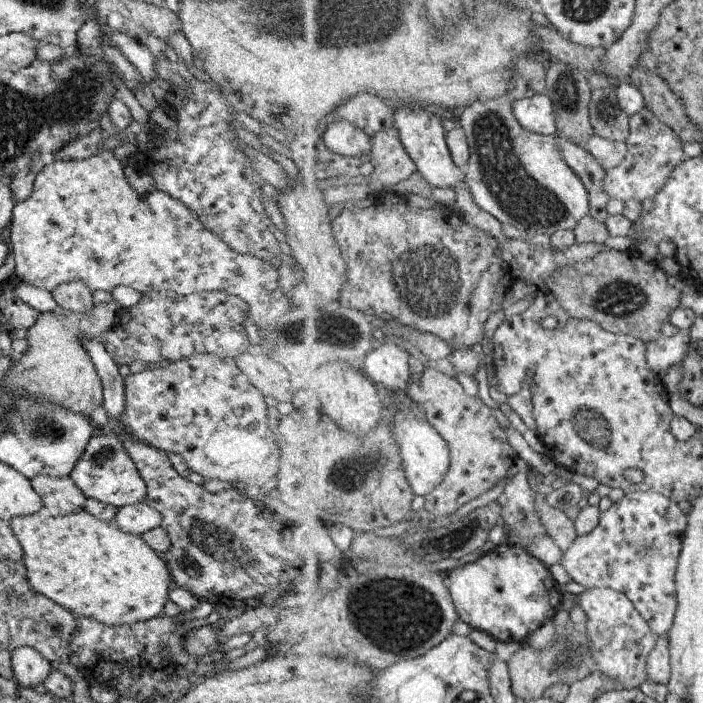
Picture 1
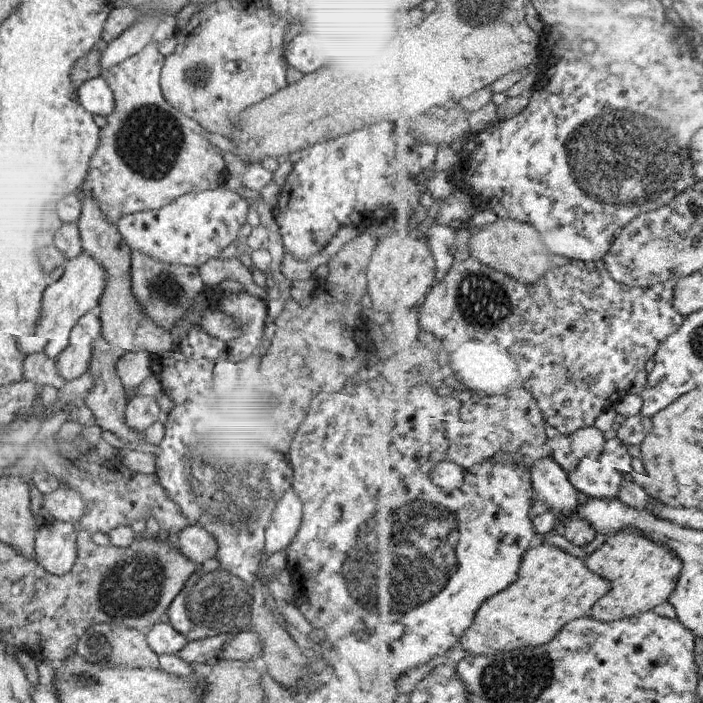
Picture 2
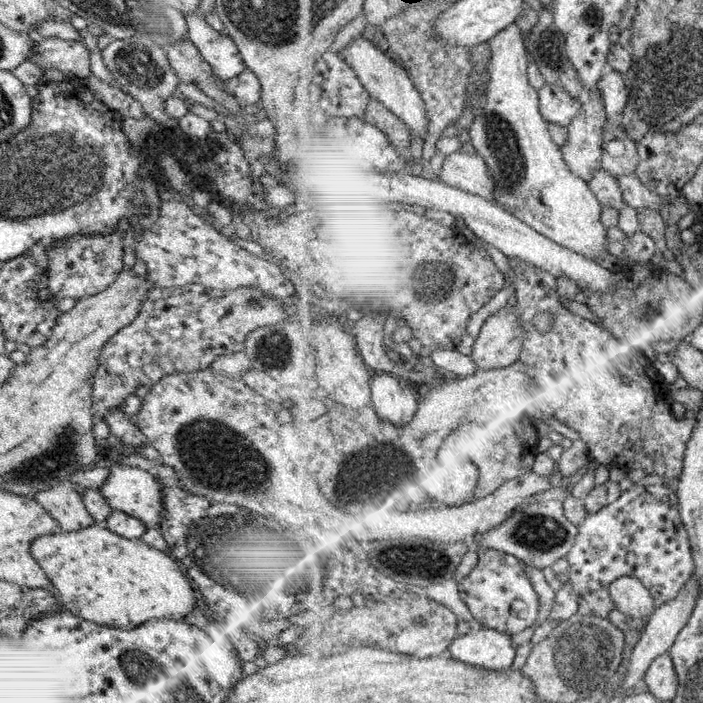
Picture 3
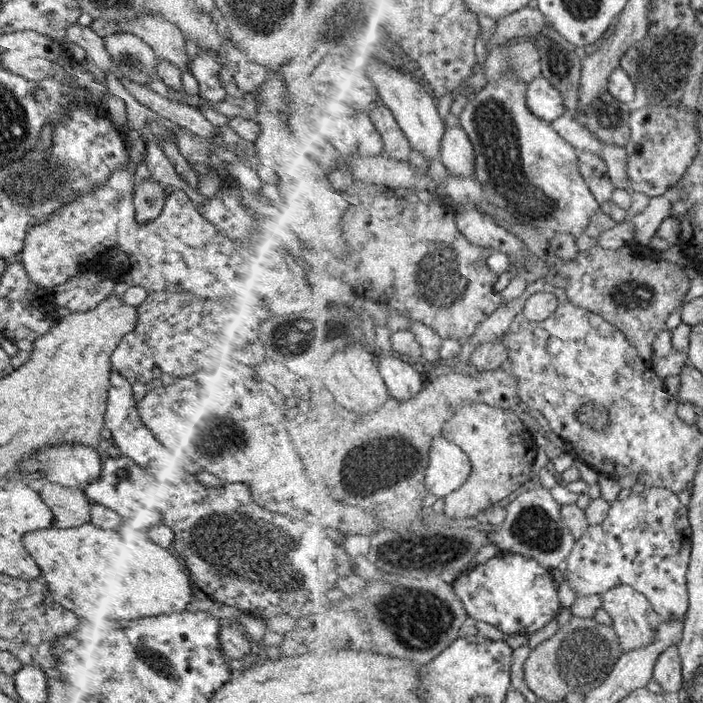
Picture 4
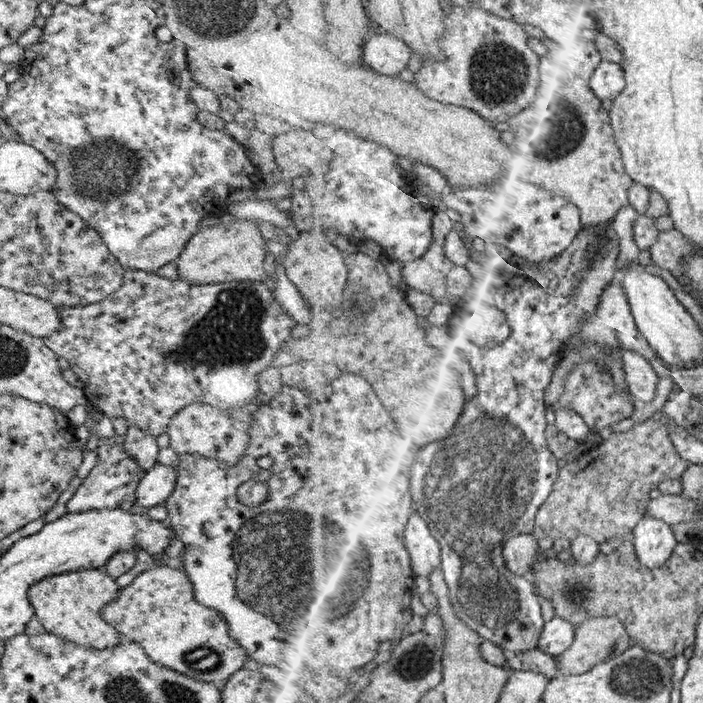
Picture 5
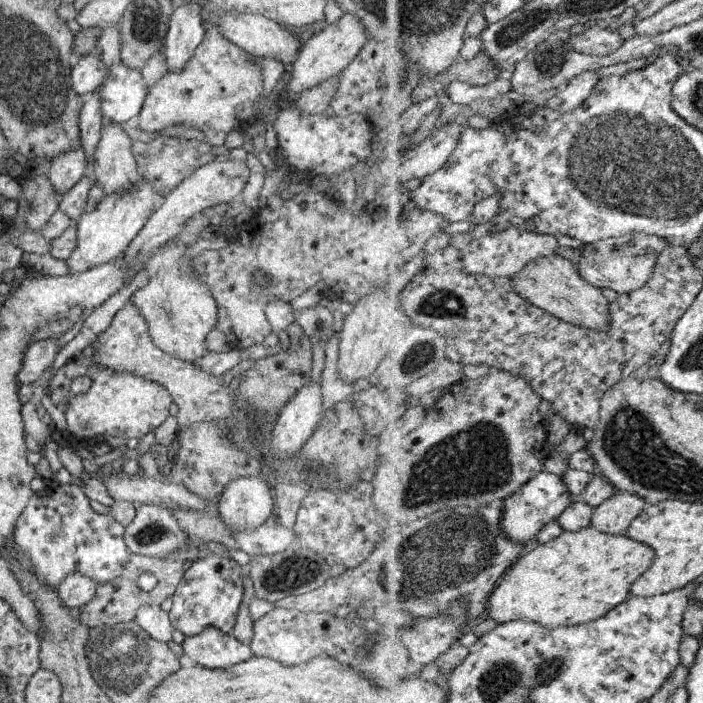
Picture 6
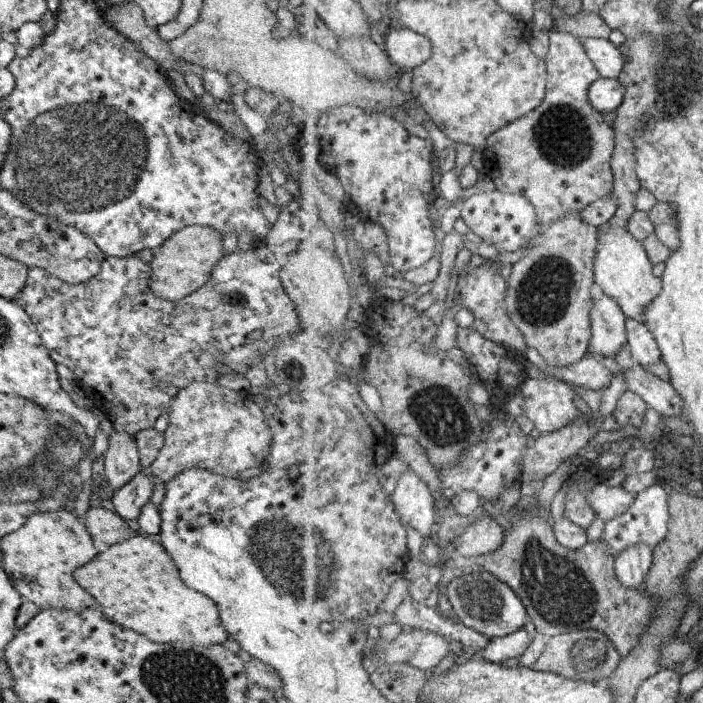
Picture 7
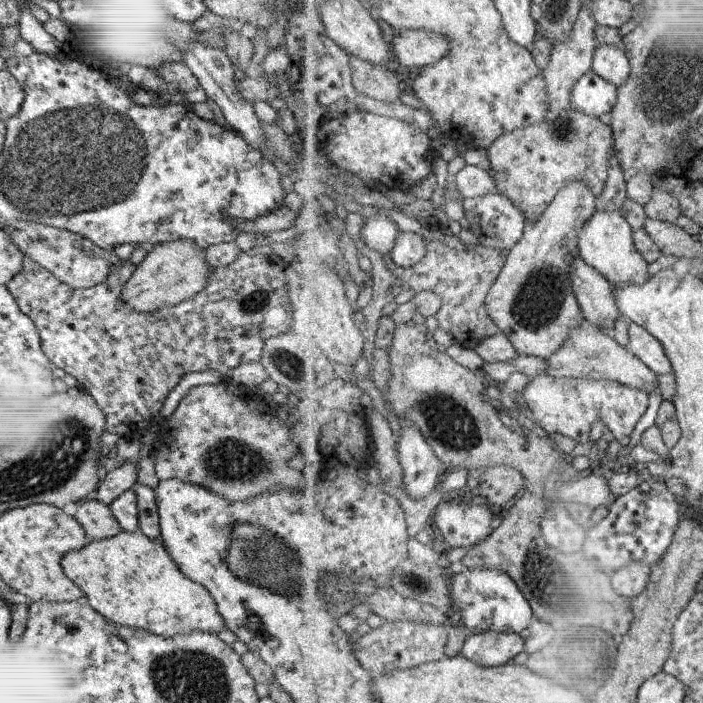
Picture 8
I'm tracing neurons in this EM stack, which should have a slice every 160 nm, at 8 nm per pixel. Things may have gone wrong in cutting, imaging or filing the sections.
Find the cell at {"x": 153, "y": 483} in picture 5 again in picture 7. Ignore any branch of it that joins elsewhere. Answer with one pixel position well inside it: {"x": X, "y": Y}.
{"x": 127, "y": 501}

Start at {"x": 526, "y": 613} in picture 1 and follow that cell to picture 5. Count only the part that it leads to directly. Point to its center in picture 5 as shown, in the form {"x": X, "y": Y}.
{"x": 484, "y": 485}

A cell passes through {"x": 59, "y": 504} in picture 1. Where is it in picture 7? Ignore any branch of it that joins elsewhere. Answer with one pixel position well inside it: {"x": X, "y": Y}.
{"x": 102, "y": 525}

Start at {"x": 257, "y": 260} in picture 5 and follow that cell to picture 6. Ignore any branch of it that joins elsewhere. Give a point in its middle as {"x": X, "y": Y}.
{"x": 551, "y": 283}

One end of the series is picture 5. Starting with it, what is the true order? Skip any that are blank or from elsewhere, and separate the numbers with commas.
5, 2, 7, 8, 6, 3, 4, 1

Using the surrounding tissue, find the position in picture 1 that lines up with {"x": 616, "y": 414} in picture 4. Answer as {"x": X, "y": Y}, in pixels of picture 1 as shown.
{"x": 607, "y": 415}

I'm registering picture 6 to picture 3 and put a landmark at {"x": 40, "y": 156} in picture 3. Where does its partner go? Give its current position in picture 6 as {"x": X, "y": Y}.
{"x": 656, "y": 152}

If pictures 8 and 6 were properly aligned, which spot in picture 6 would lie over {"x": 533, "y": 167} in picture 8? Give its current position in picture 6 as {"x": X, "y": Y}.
{"x": 169, "y": 167}

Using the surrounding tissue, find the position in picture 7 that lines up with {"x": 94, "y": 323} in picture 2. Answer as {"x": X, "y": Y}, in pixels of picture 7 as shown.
{"x": 617, "y": 321}

